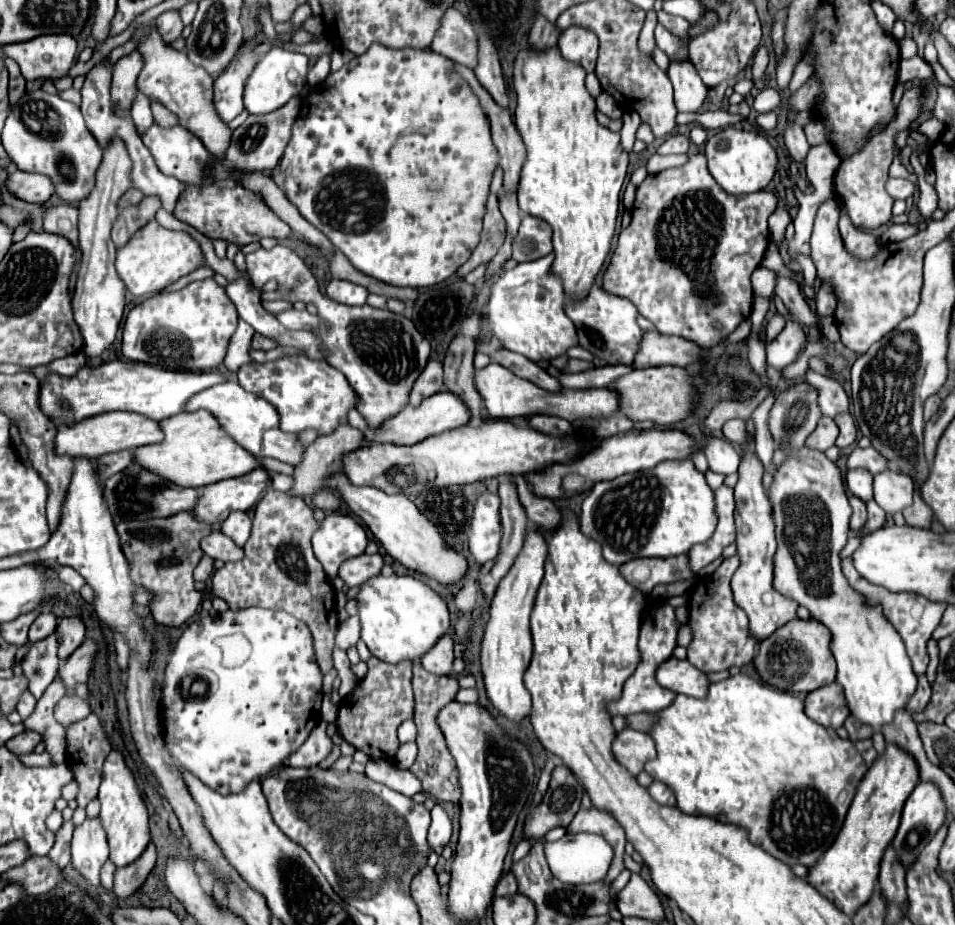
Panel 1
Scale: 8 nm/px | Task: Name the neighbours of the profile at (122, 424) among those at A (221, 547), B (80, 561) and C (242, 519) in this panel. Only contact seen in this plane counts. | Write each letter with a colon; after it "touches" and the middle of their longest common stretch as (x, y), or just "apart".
A: apart
B: touches (84, 456)
C: apart

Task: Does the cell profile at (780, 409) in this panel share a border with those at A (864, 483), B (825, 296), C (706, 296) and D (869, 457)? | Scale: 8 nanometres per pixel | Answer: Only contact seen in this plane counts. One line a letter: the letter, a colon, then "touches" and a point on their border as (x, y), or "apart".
A: apart
B: apart
C: apart
D: apart

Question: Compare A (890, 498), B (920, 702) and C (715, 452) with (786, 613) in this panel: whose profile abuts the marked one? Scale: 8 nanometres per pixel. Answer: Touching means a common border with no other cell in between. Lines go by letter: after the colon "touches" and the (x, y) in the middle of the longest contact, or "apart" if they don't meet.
A: apart
B: apart
C: touches (740, 461)

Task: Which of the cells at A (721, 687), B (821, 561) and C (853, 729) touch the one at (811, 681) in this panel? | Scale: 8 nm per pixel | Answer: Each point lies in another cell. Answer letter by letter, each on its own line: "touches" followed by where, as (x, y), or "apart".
A: touches (777, 687)
B: touches (830, 644)
C: apart

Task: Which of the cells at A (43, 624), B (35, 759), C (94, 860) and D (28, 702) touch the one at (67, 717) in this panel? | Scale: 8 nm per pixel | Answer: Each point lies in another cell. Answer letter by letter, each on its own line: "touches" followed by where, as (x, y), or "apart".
A: apart
B: apart
C: apart
D: apart

